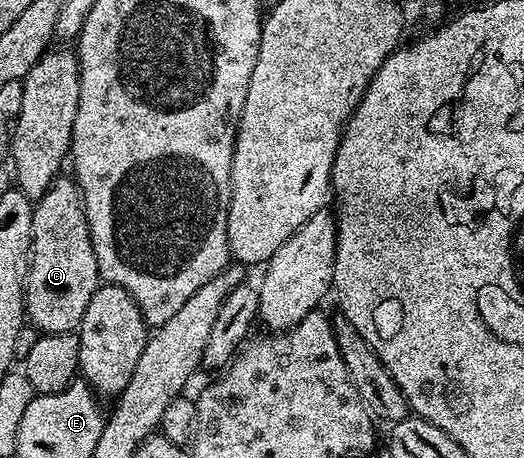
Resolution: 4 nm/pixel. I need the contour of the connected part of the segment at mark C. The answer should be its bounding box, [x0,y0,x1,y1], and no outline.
[24,176,100,334]

